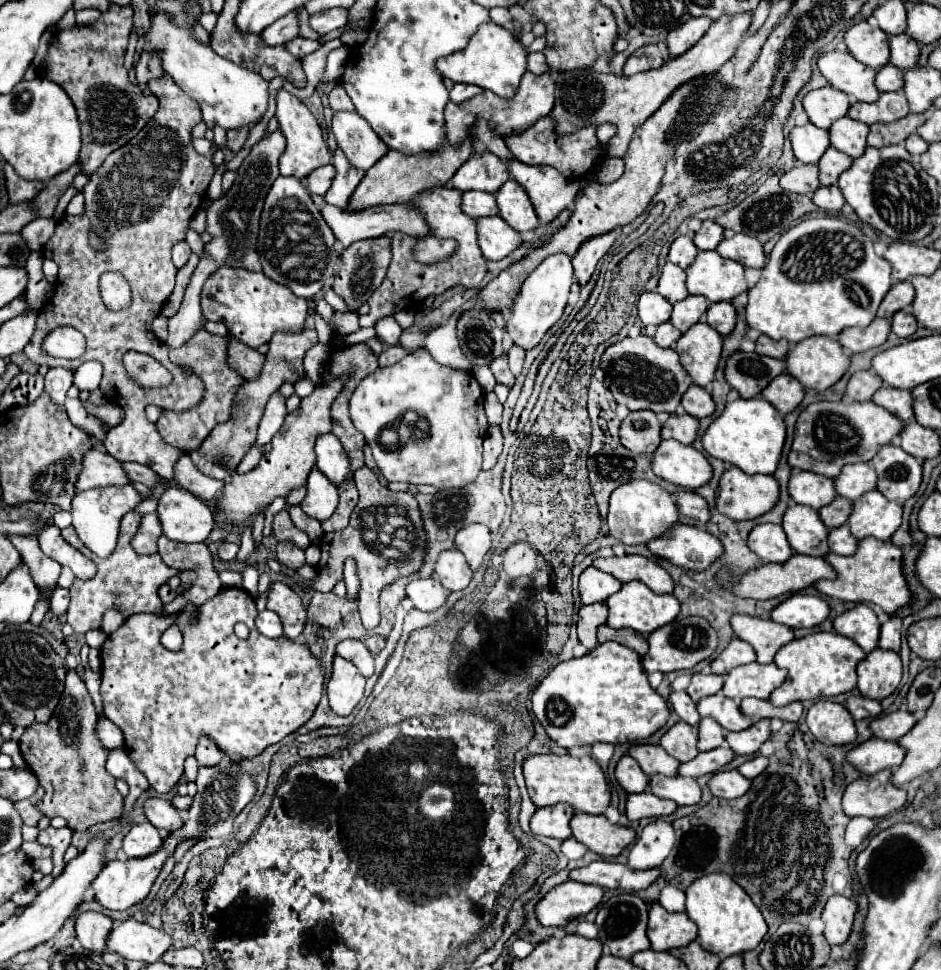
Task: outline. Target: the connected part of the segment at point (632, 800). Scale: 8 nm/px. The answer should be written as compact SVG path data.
M636 793L628 797L626 803L626 817L630 821L634 819L644 819L644 817L668 817L678 809L678 805L674 801L668 799L660 799L652 793Z

